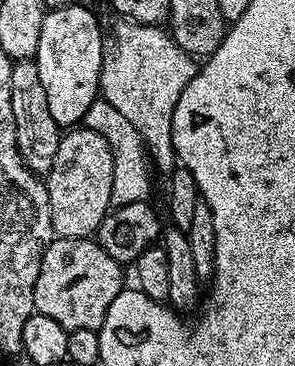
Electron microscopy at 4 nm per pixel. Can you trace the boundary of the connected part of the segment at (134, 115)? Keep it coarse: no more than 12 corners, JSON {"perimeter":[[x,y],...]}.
{"perimeter":[[123,19],[99,76],[154,168],[177,168],[175,108],[196,58]]}

